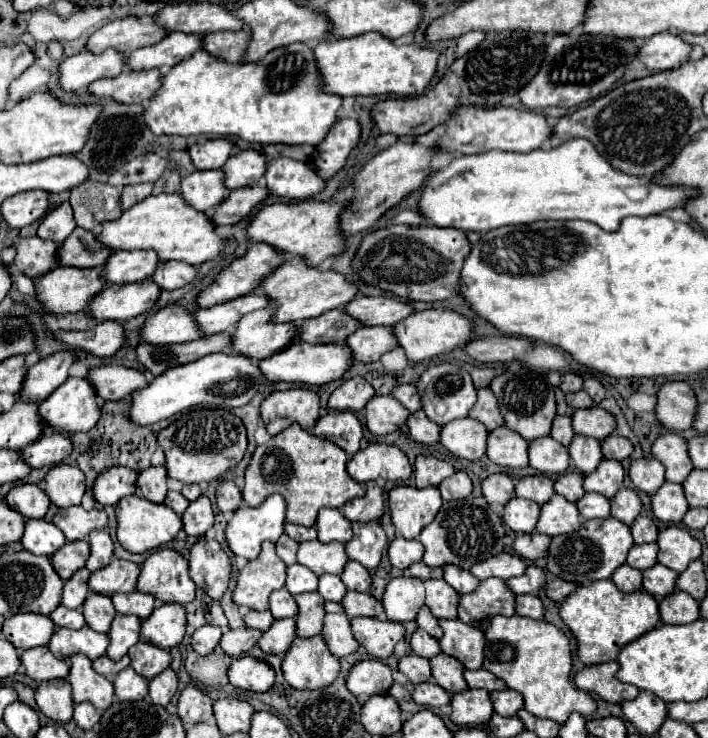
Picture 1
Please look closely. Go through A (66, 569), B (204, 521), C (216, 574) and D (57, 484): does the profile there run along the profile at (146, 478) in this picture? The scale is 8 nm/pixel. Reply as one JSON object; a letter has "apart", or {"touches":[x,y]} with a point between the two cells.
{"A":"apart","B":"apart","C":"apart","D":"apart"}

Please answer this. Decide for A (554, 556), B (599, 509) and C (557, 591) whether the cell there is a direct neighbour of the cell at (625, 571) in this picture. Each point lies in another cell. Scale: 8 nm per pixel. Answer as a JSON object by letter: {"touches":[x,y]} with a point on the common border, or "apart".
{"A":{"touches":[616,568]},"B":"apart","C":"apart"}

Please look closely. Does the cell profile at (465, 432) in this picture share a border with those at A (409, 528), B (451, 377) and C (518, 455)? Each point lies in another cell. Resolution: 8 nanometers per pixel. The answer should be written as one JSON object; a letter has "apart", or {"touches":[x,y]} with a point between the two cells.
{"A":"apart","B":{"touches":[454,419]},"C":{"touches":[485,443]}}

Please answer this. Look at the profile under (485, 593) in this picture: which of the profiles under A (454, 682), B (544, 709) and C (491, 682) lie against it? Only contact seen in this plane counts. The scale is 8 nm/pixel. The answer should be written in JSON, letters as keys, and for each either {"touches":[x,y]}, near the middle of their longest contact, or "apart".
{"A":"apart","B":{"touches":[502,615]},"C":"apart"}

